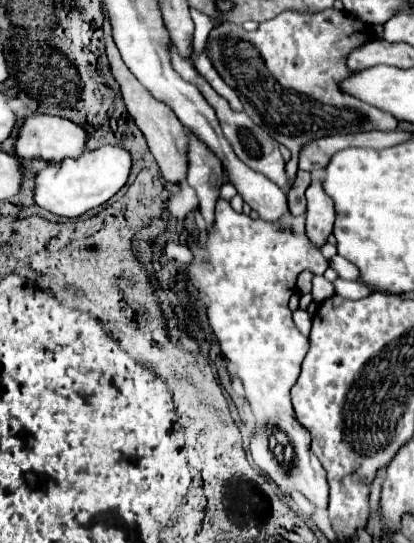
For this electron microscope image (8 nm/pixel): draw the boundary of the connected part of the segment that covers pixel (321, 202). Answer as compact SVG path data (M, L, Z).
M313 179L307 189L307 235L309 239L321 247L333 231L335 223L335 207L333 199L325 195L321 187L321 179Z

